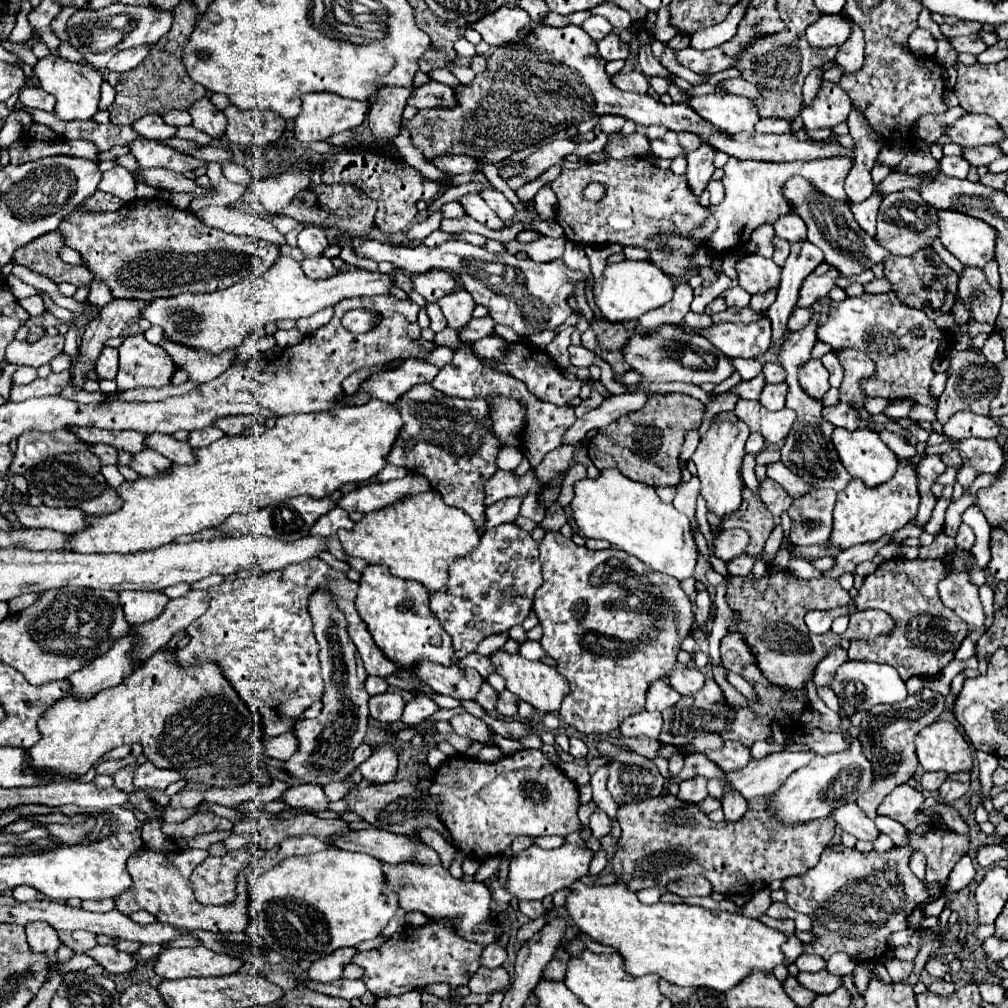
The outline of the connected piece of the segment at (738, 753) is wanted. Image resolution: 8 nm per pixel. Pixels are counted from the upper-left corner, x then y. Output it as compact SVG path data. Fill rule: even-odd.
M726 740L720 750L706 750L704 752L716 766L720 766L724 772L738 770L750 762L750 750L738 742Z

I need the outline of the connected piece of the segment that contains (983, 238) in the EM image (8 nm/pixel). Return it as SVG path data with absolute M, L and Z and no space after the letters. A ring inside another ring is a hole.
M940 210L938 230L942 246L954 254L962 266L980 268L994 260L996 232L986 222L954 210Z

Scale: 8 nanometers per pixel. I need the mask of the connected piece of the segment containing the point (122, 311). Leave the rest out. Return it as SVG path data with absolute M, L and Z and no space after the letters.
M112 300L112 304L104 306L100 314L86 326L72 378L78 388L82 388L82 382L86 380L86 370L94 368L94 358L98 358L106 340L112 336L120 336L130 320L140 318L140 310L144 306L146 302L142 300Z

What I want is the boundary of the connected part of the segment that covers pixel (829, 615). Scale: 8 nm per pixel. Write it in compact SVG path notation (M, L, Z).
M836 608L836 610L832 610L832 612L810 612L810 614L806 614L806 626L812 630L812 632L818 632L818 634L822 634L822 632L828 632L830 630L830 622L836 618L836 616L840 616L840 614L844 614L844 608Z

